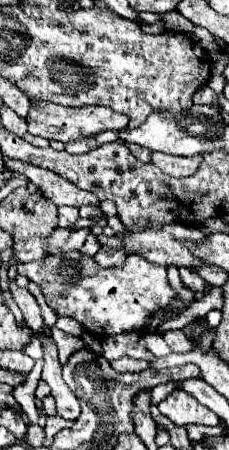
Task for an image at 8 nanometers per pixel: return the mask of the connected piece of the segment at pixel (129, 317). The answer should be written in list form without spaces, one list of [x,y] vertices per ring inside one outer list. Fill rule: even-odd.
[[[79,250],[49,254],[39,262],[19,264],[19,274],[25,274],[41,288],[47,304],[59,316],[75,318],[95,336],[121,332],[143,334],[149,316],[155,310],[169,306],[173,300],[173,288],[167,282],[165,266],[151,264],[137,254],[131,254],[121,268],[101,268],[91,256],[79,254]]]

